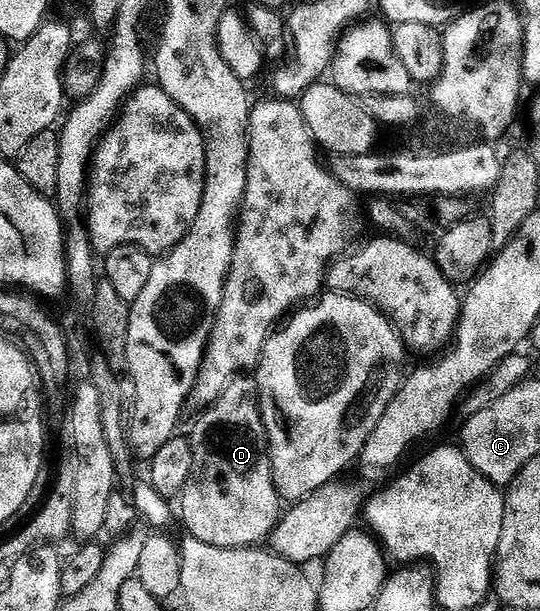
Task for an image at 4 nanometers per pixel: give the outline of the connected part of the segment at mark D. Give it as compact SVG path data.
M251 377L235 378L223 390L218 401L199 415L192 426L190 441L194 452L194 468L184 493L178 499L178 514L184 517L187 533L218 548L242 550L261 545L276 527L282 513L282 499L274 488L274 472L268 455L268 437L262 424L256 383Z

